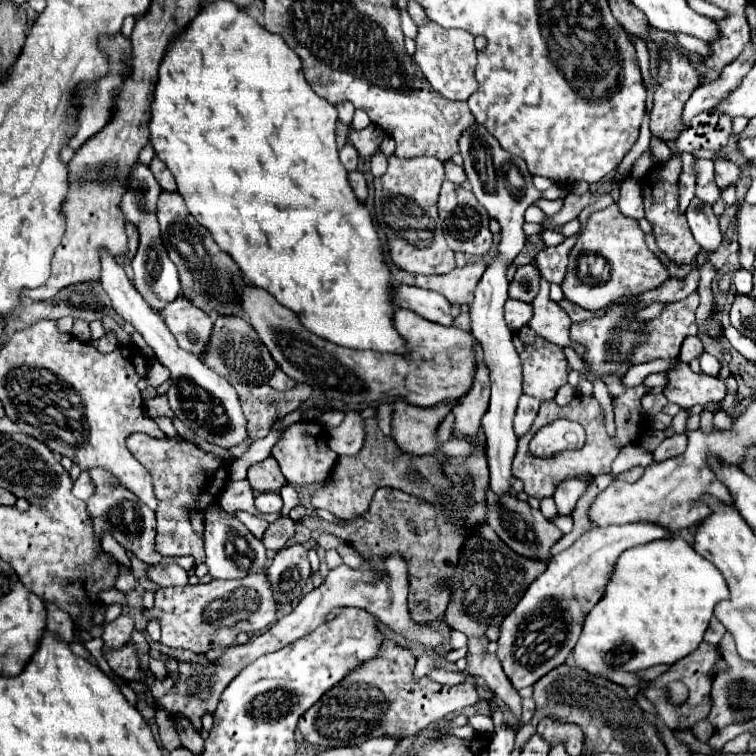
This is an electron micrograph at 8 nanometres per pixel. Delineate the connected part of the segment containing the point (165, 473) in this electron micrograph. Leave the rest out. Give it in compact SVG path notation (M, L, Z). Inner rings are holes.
M134 433L126 439L130 453L148 469L154 481L154 493L158 499L156 509L156 551L164 557L178 557L178 555L192 555L196 565L204 561L204 539L196 535L190 527L188 511L207 509L214 499L218 501L220 491L228 483L228 469L222 461L214 455L198 449L194 443L186 439L154 439L146 433ZM188 505L188 507L184 507Z

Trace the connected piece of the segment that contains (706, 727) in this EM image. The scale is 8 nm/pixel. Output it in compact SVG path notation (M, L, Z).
M702 719L702 721L698 721L690 731L694 733L694 737L696 737L698 741L708 741L710 735L714 733L714 727L710 727L710 721L708 721L708 719Z

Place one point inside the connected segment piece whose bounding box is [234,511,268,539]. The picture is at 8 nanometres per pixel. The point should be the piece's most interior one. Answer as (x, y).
(253, 522)

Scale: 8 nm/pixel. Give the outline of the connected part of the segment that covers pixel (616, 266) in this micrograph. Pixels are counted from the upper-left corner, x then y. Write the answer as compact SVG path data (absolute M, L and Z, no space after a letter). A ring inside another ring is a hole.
M602 209L590 215L586 229L580 233L576 245L570 251L570 263L568 263L568 273L566 279L562 281L562 291L564 297L584 309L598 311L610 305L610 301L616 301L622 293L632 293L640 295L644 291L656 289L668 279L668 269L666 265L646 247L644 241L644 231L636 223L636 219L624 217L618 209ZM586 253L594 253L606 259L610 267L610 279L604 283L586 283L578 277L578 259Z

